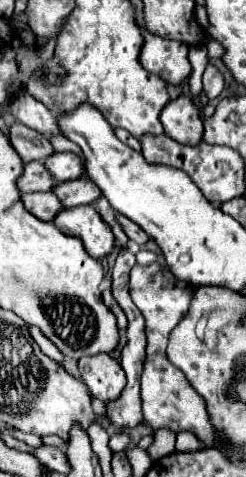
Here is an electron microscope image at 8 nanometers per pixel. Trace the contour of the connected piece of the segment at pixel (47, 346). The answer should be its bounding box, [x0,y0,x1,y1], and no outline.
[29,326,63,364]

